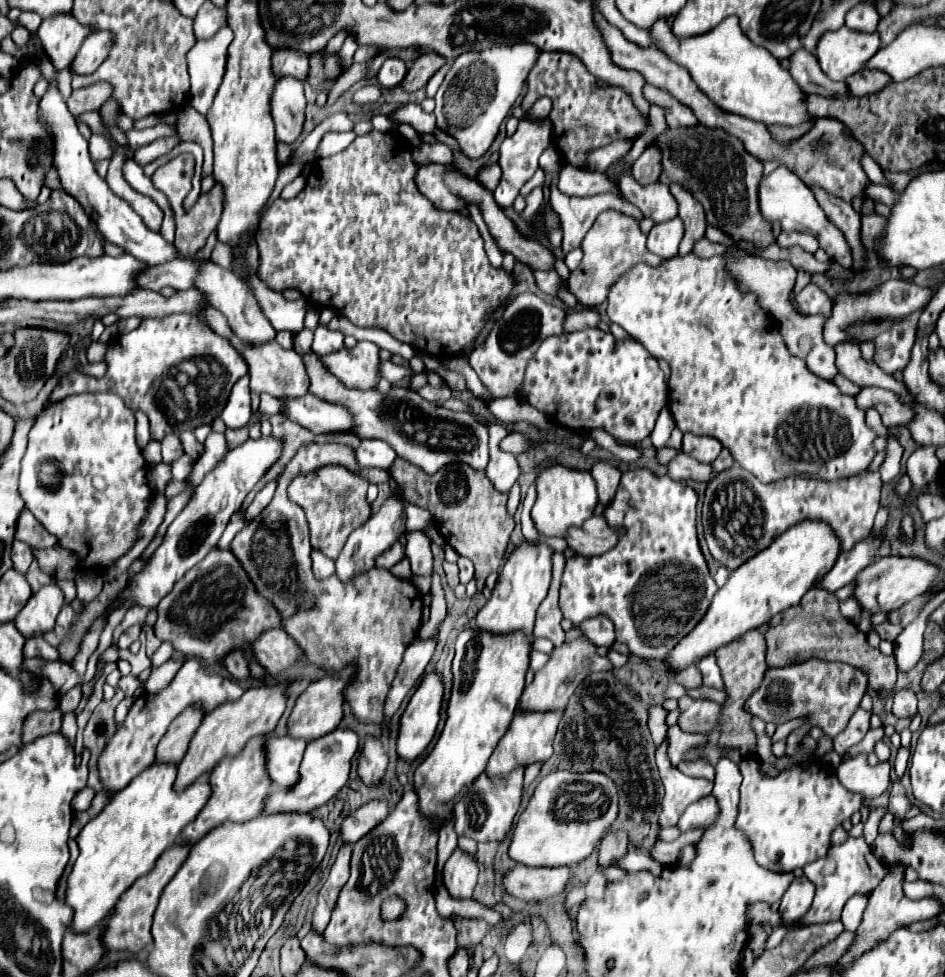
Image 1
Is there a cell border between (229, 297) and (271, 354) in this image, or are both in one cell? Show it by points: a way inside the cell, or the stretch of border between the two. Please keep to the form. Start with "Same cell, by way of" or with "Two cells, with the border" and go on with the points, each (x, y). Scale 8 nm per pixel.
Two cells, with the border (210, 306), (226, 316), (233, 334), (244, 343), (251, 346), (266, 346), (276, 342)

